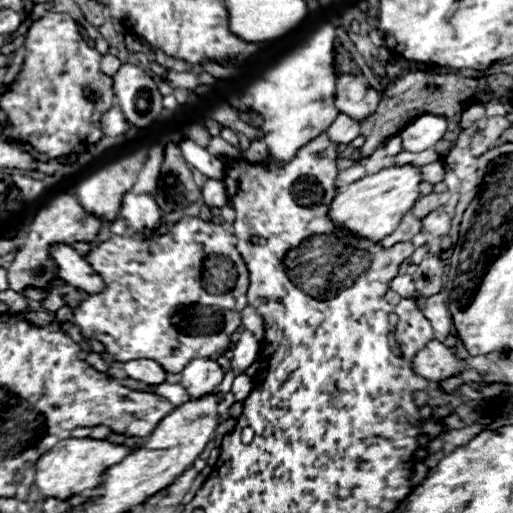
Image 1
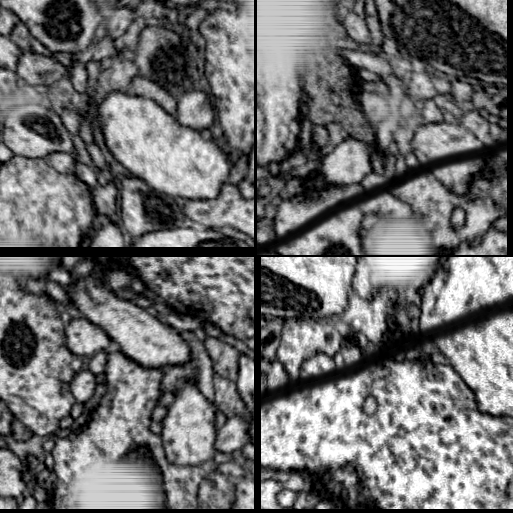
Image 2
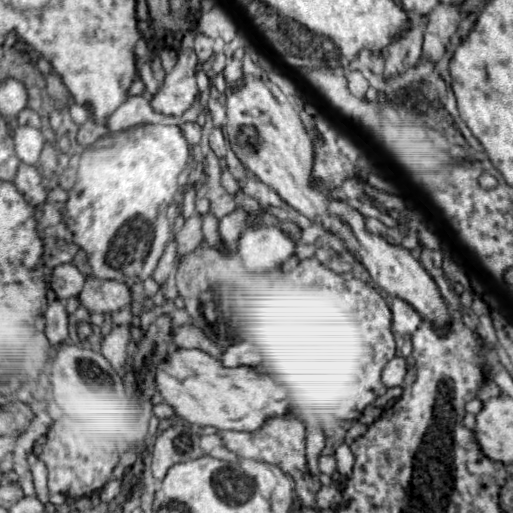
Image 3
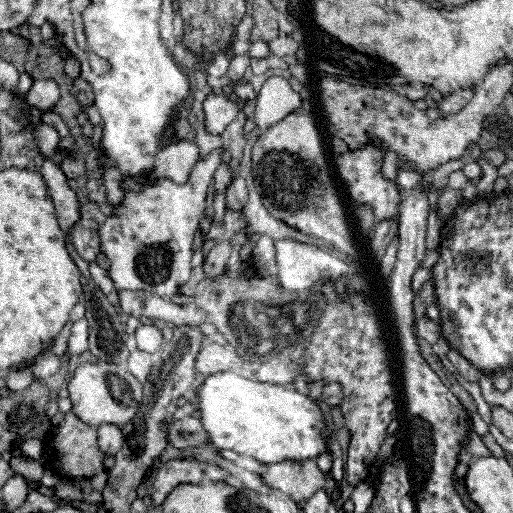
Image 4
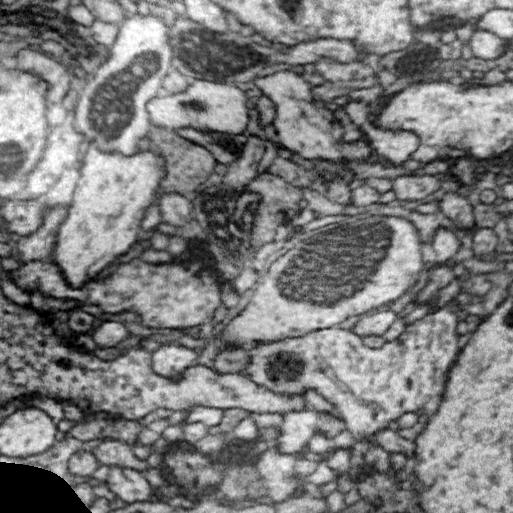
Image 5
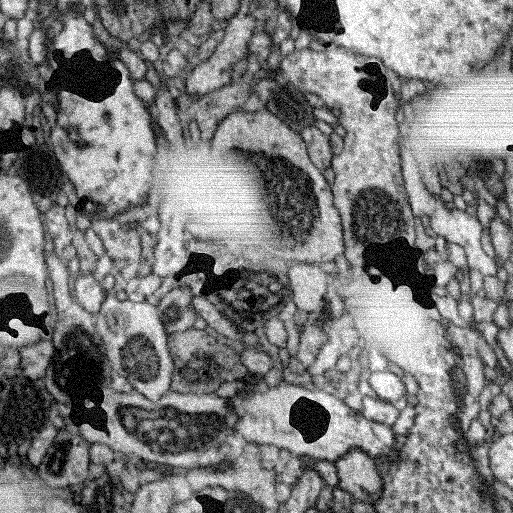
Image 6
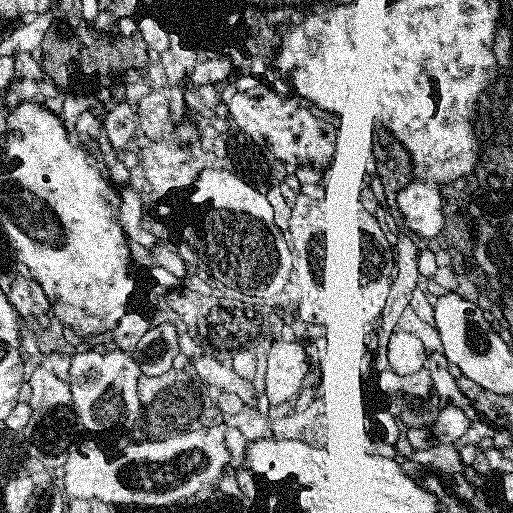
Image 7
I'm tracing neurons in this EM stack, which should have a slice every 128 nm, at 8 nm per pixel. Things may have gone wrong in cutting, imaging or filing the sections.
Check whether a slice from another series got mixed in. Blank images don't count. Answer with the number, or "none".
none

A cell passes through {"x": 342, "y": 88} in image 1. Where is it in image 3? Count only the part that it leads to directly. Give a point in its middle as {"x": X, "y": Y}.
{"x": 179, "y": 91}

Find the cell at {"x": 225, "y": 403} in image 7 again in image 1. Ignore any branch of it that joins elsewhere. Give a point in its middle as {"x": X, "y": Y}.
{"x": 145, "y": 212}

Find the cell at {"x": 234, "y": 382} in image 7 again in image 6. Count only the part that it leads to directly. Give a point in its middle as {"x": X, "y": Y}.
{"x": 210, "y": 312}

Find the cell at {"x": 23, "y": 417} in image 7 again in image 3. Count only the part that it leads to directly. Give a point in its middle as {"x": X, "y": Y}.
{"x": 56, "y": 318}

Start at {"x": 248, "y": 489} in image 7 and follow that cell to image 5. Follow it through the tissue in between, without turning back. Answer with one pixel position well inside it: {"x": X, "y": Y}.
{"x": 23, "y": 218}

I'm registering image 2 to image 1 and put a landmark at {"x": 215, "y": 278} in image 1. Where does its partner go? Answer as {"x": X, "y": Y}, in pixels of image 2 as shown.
{"x": 239, "y": 37}

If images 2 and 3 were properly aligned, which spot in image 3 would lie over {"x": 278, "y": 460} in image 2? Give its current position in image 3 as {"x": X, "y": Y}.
{"x": 344, "y": 199}

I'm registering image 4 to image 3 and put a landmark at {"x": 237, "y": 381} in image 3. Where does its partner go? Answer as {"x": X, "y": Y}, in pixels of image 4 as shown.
{"x": 257, "y": 400}

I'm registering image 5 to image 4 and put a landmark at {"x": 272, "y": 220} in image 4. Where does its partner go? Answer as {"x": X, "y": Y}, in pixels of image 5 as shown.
{"x": 319, "y": 233}

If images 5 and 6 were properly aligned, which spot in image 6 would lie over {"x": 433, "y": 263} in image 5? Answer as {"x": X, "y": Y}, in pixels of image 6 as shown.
{"x": 246, "y": 97}

